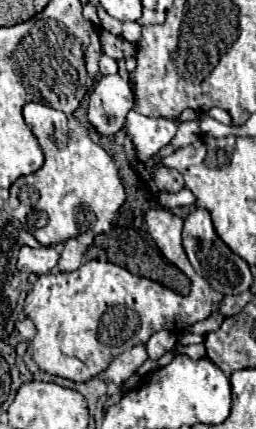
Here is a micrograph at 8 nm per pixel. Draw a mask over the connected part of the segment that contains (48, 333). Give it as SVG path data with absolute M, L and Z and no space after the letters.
M154 208L146 212L146 226L162 254L190 278L190 294L182 296L154 280L134 276L112 262L100 260L90 260L74 272L42 274L24 302L24 312L34 320L38 330L32 346L34 362L40 370L74 382L86 382L104 372L124 350L146 344L154 332L182 332L186 326L202 322L218 310L222 294L214 292L210 284L194 272L182 248L182 218L168 210Z

